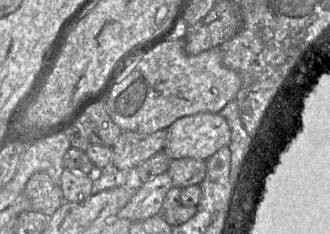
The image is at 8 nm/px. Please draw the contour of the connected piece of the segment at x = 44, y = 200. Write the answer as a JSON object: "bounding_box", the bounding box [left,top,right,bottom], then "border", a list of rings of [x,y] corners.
{"bounding_box":[25,172,65,217],"border":[[[37,172],[28,180],[25,194],[30,199],[32,211],[51,217],[65,201],[61,184],[55,183],[45,172]]]}

